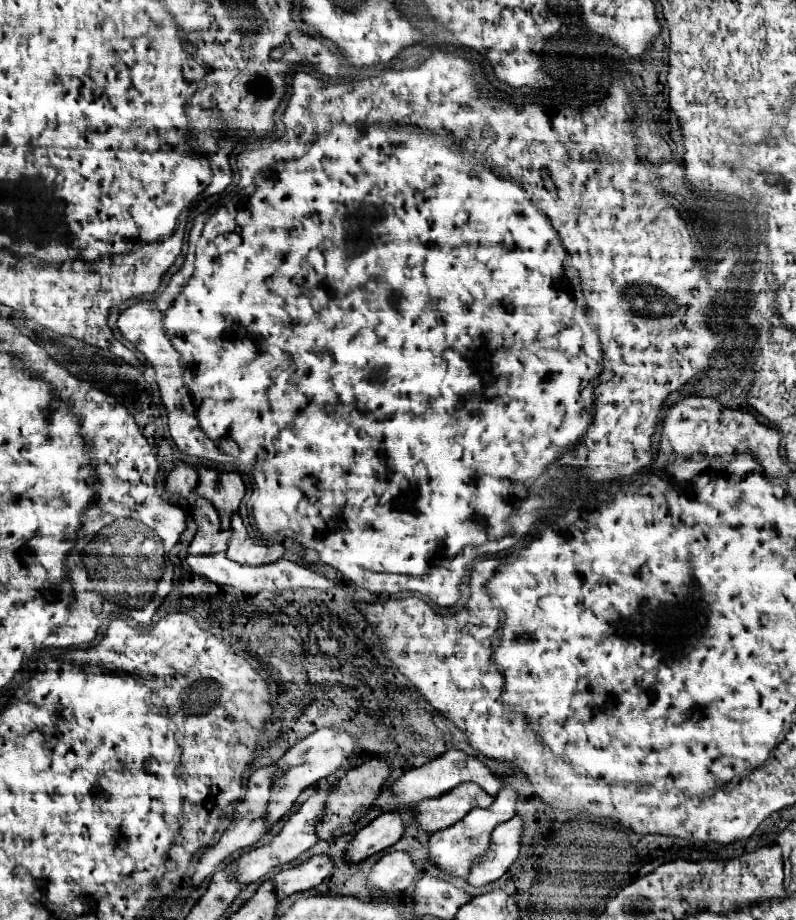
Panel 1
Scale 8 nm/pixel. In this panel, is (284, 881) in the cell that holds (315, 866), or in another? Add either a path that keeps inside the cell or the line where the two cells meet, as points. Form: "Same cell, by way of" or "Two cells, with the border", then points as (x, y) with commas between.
Same cell, by way of (298, 874)

